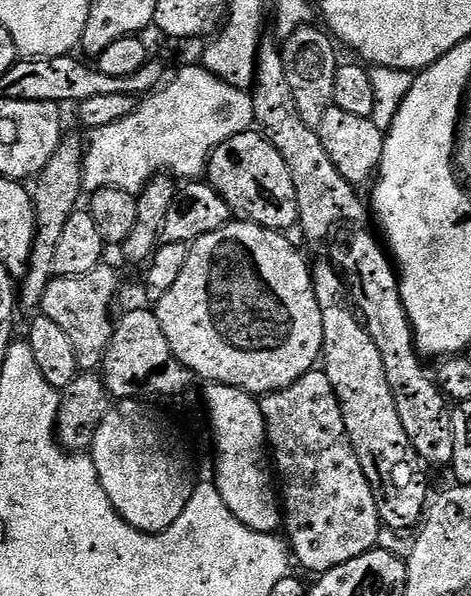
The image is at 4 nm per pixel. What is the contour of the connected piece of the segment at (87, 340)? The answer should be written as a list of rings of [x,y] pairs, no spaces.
[[[109,264],[96,266],[85,274],[53,277],[39,304],[43,317],[54,320],[70,336],[74,352],[78,352],[81,371],[96,372],[104,365],[110,340],[116,331],[120,306],[120,274]]]

